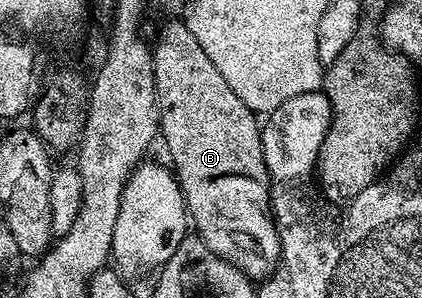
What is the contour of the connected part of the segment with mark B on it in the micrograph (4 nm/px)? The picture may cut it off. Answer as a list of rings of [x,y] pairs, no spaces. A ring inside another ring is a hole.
[[[183,19],[166,21],[161,26],[160,37],[156,44],[154,42],[151,51],[160,115],[159,135],[162,140],[164,138],[164,144],[168,147],[167,159],[184,192],[191,227],[200,241],[214,250],[214,254],[230,262],[239,272],[247,274],[249,280],[262,281],[277,271],[282,257],[276,220],[272,217],[270,182],[260,141],[262,128],[258,123],[257,113],[250,111],[246,102],[242,102],[242,98],[238,98],[238,94],[234,94],[234,90],[226,86],[226,78],[218,74],[214,62],[210,62],[206,50],[198,46],[198,38],[190,34]]]

